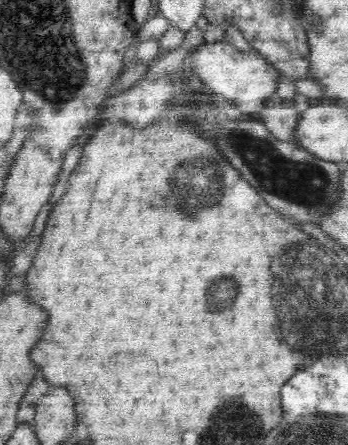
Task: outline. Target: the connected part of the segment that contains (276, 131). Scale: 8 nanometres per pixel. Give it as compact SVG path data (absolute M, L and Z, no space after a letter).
M276 96L267 98L265 108L259 111L256 119L261 120L266 128L279 139L279 141L295 140L295 130L300 119L300 114L294 106L288 105Z

